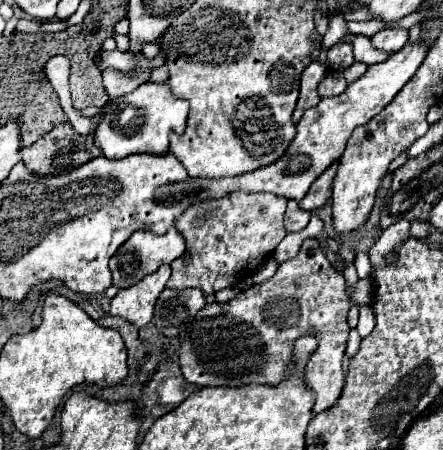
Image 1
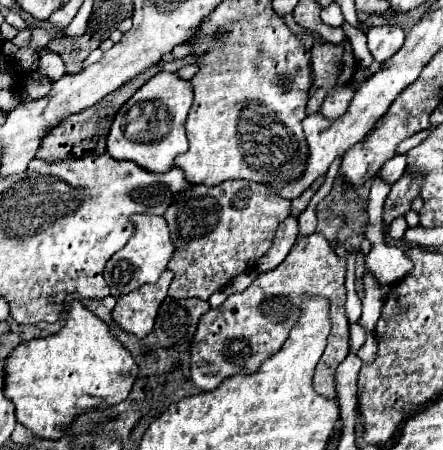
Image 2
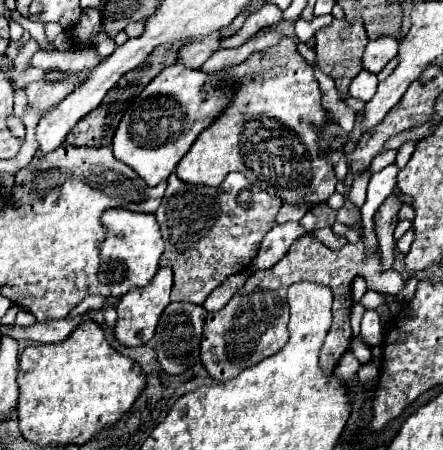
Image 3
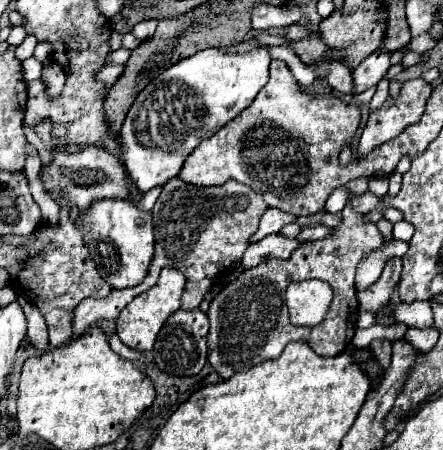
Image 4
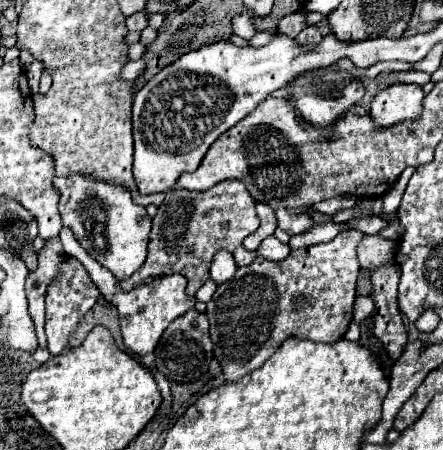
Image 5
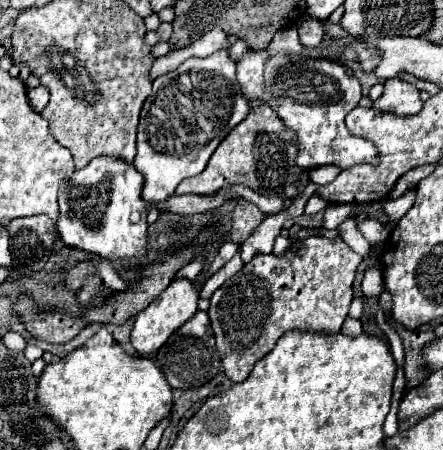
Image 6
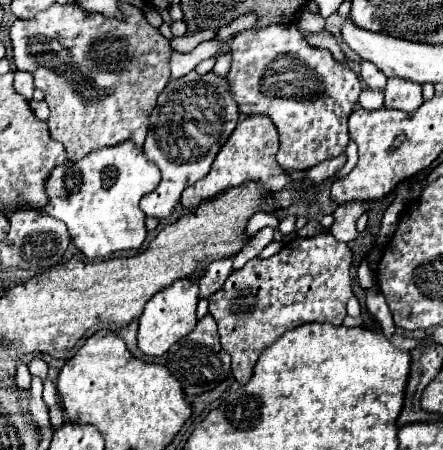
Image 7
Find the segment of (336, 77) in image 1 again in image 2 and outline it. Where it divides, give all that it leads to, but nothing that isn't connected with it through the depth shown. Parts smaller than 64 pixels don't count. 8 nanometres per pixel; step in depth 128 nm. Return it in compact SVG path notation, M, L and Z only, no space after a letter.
M350 86L336 88L336 90L328 96L328 100L322 104L320 114L322 114L324 118L328 118L328 120L338 120L340 116L346 114L352 96L354 96L354 92L352 92Z

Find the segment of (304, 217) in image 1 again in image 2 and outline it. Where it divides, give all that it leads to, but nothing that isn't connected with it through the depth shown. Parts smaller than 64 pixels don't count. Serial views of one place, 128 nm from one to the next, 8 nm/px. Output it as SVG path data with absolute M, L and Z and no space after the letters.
M288 216L276 230L274 240L272 240L272 248L258 260L258 272L268 272L272 268L276 268L286 254L290 252L290 248L294 246L299 233L298 218Z

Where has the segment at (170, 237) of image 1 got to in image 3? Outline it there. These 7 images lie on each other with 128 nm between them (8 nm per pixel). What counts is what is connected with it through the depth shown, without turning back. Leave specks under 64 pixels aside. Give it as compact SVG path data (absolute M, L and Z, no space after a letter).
M110 208L102 214L100 220L106 228L106 238L100 248L98 280L110 288L112 296L124 296L130 288L150 284L154 274L158 272L158 260L164 252L164 240L154 214Z

